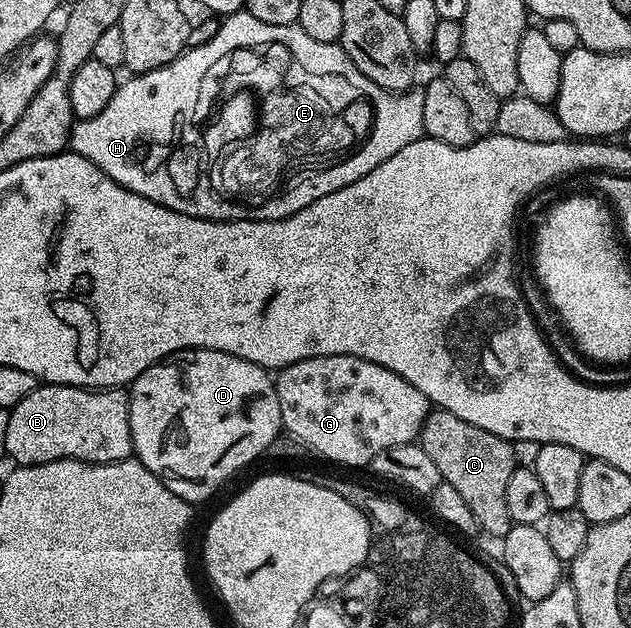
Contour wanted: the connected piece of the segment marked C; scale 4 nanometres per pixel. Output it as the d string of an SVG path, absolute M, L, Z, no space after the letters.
M433 408L425 418L419 444L423 452L431 456L435 468L439 468L441 481L451 484L451 488L463 496L478 527L496 540L504 539L511 525L507 512L507 484L511 481L511 472L518 467L513 443L495 436L495 432L475 428L475 424L467 424L467 420L451 416L451 412Z

